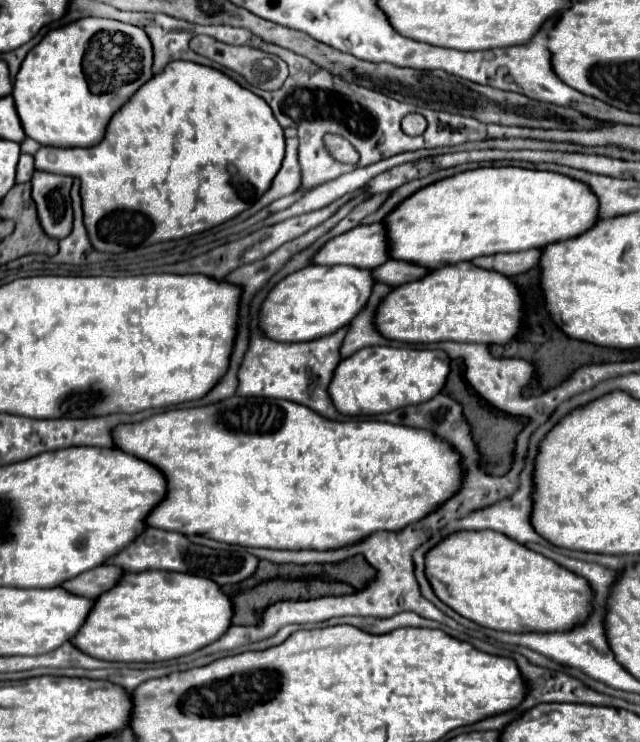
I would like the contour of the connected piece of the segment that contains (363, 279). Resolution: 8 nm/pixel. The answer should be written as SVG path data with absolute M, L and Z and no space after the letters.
M310 264L278 282L262 304L260 328L278 342L300 342L328 336L348 326L364 310L376 280L372 270L356 266L318 266Z

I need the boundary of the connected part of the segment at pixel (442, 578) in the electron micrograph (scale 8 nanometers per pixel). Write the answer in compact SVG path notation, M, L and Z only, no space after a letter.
M492 530L450 534L426 554L426 578L430 580L436 596L454 612L484 628L500 632L570 632L584 624L592 614L594 590L588 580Z

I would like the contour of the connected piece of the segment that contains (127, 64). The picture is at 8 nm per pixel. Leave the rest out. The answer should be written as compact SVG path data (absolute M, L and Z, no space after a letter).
M82 18L48 32L42 42L28 52L14 82L12 96L26 136L34 138L42 146L96 146L104 138L114 112L120 110L122 104L154 76L152 62L154 54L148 34L142 28L120 20Z

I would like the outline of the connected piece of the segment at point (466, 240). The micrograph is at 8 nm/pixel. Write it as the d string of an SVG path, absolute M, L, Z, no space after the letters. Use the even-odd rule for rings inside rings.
M476 168L438 180L406 198L386 220L396 240L396 260L442 268L478 256L522 252L588 232L600 218L592 188L556 172L526 168ZM532 242L532 244L516 244Z

